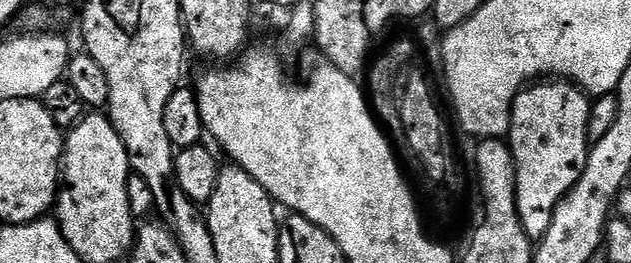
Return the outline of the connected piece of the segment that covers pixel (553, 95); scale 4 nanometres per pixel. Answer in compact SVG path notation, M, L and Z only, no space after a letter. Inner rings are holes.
M547 79L515 96L511 105L509 146L516 167L516 206L520 221L532 239L543 237L549 231L555 208L577 179L581 179L581 171L585 171L592 104L588 94L566 79Z

